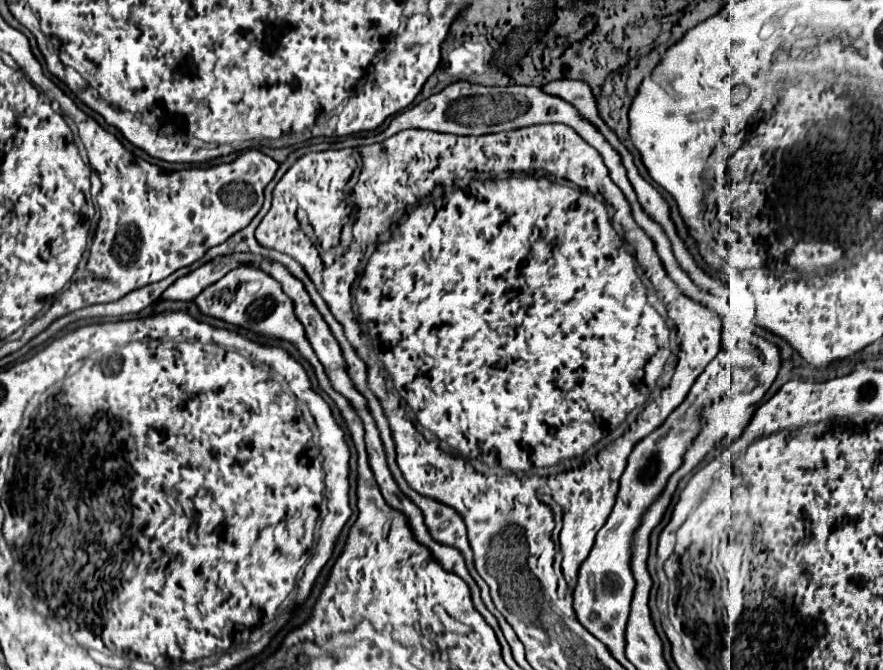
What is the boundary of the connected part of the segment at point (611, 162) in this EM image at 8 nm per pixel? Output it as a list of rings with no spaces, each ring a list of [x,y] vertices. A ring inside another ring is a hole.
[[[456,81],[456,83],[448,85],[448,87],[444,87],[440,93],[436,93],[436,95],[424,99],[422,103],[418,103],[418,105],[402,111],[400,115],[396,115],[392,119],[392,123],[386,127],[386,131],[376,133],[374,137],[368,137],[368,141],[370,143],[384,141],[384,139],[388,139],[394,133],[404,131],[404,129],[428,129],[428,131],[452,133],[452,135],[488,135],[488,133],[512,131],[512,129],[520,129],[520,127],[528,127],[528,125],[538,125],[538,123],[564,123],[564,125],[572,127],[588,145],[592,145],[596,151],[600,151],[602,161],[608,167],[610,179],[622,189],[624,197],[628,199],[630,207],[632,207],[634,221],[656,243],[656,253],[660,255],[660,261],[664,263],[664,269],[668,271],[668,277],[680,287],[680,291],[684,295],[688,295],[688,299],[704,303],[704,307],[712,307],[714,311],[720,311],[720,297],[708,295],[708,293],[700,291],[692,283],[692,279],[678,267],[678,263],[676,263],[676,259],[672,255],[672,249],[670,249],[670,241],[668,241],[666,233],[662,231],[662,227],[658,223],[654,223],[642,211],[642,207],[640,207],[640,203],[636,199],[636,193],[634,193],[634,189],[632,189],[632,185],[630,185],[630,181],[626,177],[626,169],[620,163],[620,155],[612,147],[608,147],[608,141],[588,121],[584,121],[570,103],[542,93],[540,87],[518,87],[518,85],[510,85],[510,87],[484,87],[484,85],[472,85],[468,81]]]

